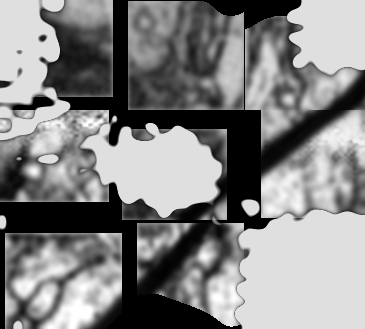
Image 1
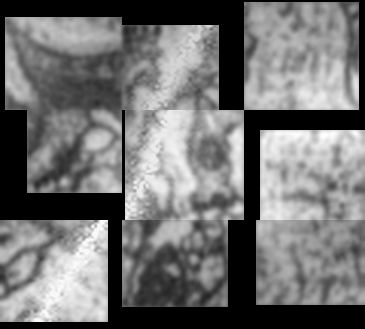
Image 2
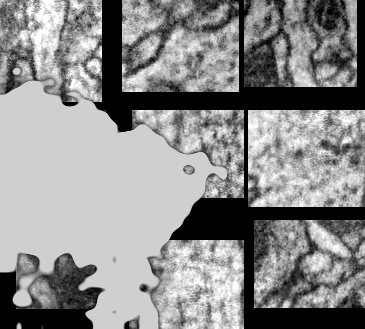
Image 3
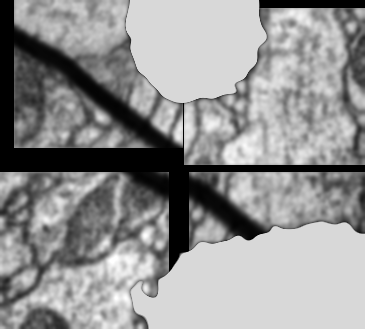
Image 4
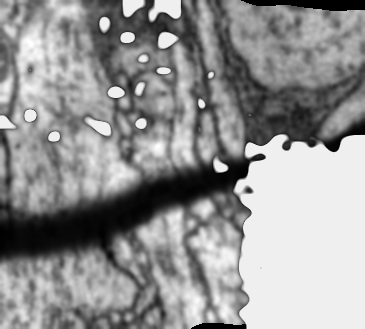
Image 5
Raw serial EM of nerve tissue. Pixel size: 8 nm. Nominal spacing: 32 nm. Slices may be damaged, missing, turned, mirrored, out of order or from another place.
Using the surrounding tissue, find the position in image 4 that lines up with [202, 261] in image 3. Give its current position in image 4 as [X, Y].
[305, 47]

